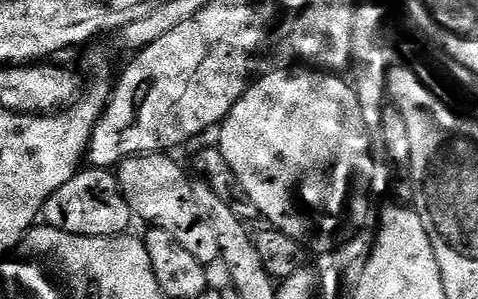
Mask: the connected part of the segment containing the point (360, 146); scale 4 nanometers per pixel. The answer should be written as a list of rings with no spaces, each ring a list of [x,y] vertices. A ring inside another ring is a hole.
[[[272,72],[260,81],[257,79],[218,128],[218,149],[229,163],[239,190],[245,192],[246,200],[273,224],[276,232],[284,232],[301,242],[307,241],[307,236],[315,230],[316,212],[334,203],[352,180],[359,176],[368,178],[372,168],[370,138],[353,85],[347,79],[339,80],[341,77],[336,74],[322,75]]]

